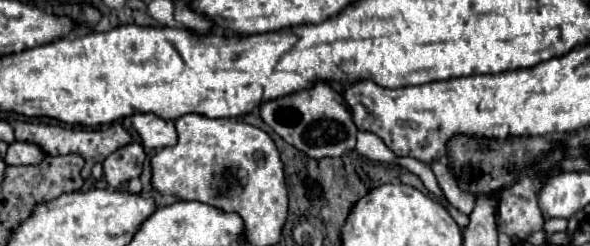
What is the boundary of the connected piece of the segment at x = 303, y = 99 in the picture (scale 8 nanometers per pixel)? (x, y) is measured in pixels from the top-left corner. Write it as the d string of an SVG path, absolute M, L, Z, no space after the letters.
M315 83L313 89L267 101L259 107L259 113L279 137L283 137L289 145L297 147L313 159L341 157L355 149L357 127L353 123L351 111L343 95L337 93L329 83Z

